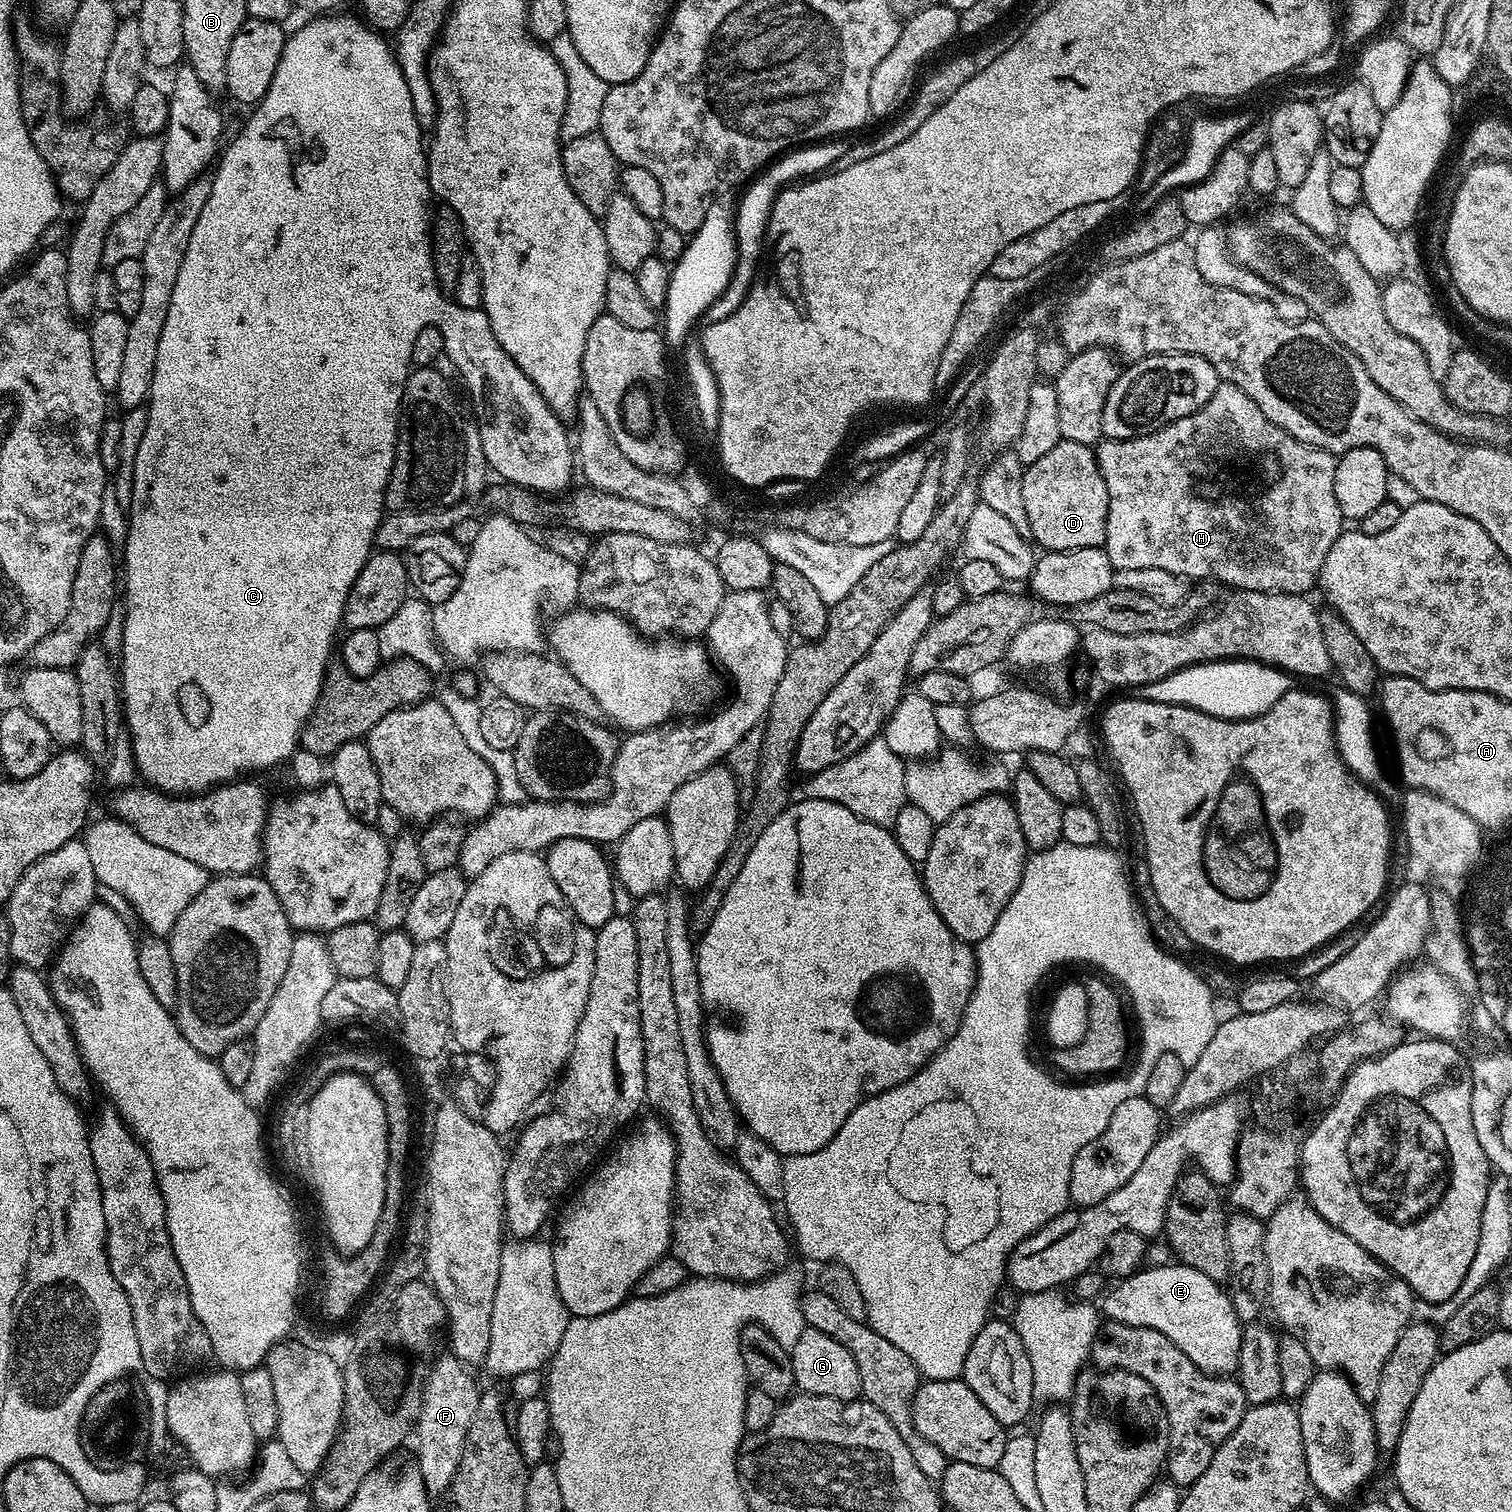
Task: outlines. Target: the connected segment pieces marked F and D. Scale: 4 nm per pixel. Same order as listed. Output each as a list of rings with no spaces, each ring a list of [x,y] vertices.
[[[437,1355],[424,1387],[424,1401],[420,1407],[420,1416],[416,1419],[414,1436],[420,1439],[420,1445],[416,1448],[416,1460],[420,1463],[418,1471],[424,1479],[424,1489],[432,1498],[442,1497],[450,1486],[458,1470],[459,1458],[462,1457],[466,1432],[478,1410],[482,1392],[476,1389],[468,1372],[471,1371],[457,1356]]]
[[[1060,439],[1054,450],[1027,465],[1022,478],[1022,503],[1026,505],[1026,518],[1030,518],[1031,539],[1040,543],[1041,549],[1065,552],[1103,545],[1108,513],[1106,480],[1089,445]]]

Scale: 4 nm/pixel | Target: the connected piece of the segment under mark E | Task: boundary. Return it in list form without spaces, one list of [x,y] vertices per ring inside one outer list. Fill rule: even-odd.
[[[1181,1262],[1154,1264],[1113,1283],[1103,1293],[1102,1312],[1113,1324],[1146,1326],[1158,1330],[1158,1334],[1166,1334],[1198,1370],[1208,1376],[1228,1378],[1238,1369],[1244,1328],[1232,1305],[1232,1297],[1224,1288],[1223,1283],[1193,1266]]]

